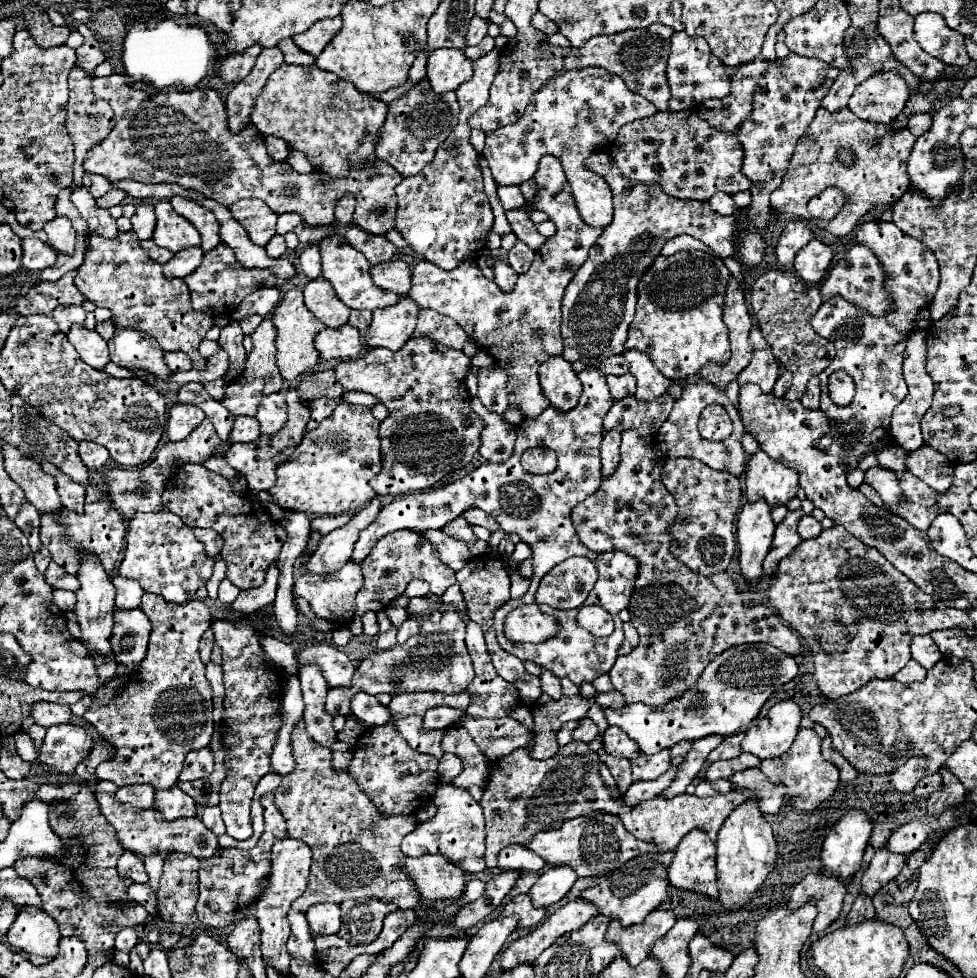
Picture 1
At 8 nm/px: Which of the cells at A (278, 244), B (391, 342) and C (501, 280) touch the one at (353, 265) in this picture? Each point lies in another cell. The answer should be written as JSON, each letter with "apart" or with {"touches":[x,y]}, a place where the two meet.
{"A":"apart","B":{"touches":[387,306]},"C":"apart"}

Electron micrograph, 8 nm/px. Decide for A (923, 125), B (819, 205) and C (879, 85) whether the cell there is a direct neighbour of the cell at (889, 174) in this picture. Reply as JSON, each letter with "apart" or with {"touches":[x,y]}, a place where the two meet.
{"A":{"touches":[911,132]},"B":{"touches":[822,192]},"C":{"touches":[864,118]}}

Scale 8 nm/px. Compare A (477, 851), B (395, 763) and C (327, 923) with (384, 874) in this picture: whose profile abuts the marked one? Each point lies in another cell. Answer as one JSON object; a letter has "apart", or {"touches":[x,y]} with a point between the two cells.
{"A":{"touches":[403,839]},"B":{"touches":[372,802]},"C":{"touches":[322,902]}}

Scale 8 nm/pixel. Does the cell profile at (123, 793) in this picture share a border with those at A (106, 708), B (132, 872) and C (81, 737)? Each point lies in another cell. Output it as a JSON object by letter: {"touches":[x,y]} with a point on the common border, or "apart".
{"A":{"touches":[139,783]},"B":"apart","C":"apart"}

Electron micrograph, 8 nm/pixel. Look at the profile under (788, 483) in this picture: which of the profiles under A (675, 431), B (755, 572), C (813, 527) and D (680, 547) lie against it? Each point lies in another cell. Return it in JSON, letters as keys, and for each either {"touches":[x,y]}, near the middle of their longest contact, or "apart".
{"A":{"touches":[746,467]},"B":{"touches":[758,500]},"C":"apart","D":{"touches":[743,490]}}

